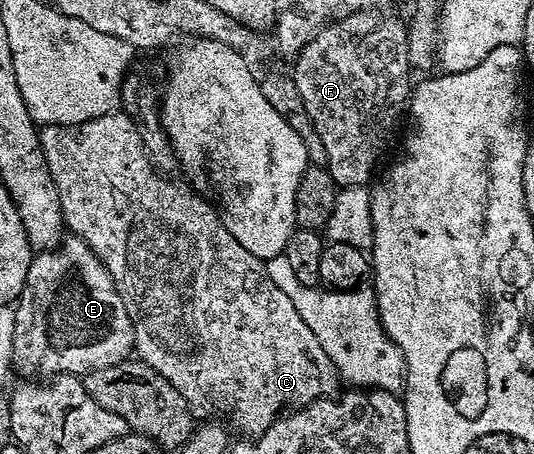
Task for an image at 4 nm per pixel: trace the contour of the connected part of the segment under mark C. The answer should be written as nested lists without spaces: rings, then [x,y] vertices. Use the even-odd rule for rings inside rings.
[[[110,113],[92,119],[86,123],[80,123],[74,127],[47,127],[42,126],[41,152],[45,155],[45,164],[53,178],[53,184],[57,190],[57,196],[61,202],[61,218],[64,226],[69,227],[74,236],[81,238],[87,246],[97,254],[97,260],[105,266],[105,271],[111,277],[115,289],[121,298],[121,305],[127,309],[127,313],[133,322],[133,347],[139,354],[140,362],[145,363],[155,373],[159,373],[170,385],[181,394],[186,401],[192,400],[192,395],[202,395],[213,407],[229,414],[229,419],[242,431],[242,436],[256,437],[262,435],[278,418],[282,409],[300,409],[308,403],[314,403],[316,399],[333,397],[338,394],[339,372],[337,366],[329,360],[327,353],[319,345],[315,333],[307,329],[307,325],[299,317],[295,305],[291,305],[291,299],[287,297],[269,279],[265,272],[265,263],[257,259],[231,233],[221,224],[220,214],[212,206],[204,203],[200,194],[194,193],[188,186],[180,187],[172,183],[169,177],[158,173],[153,163],[146,154],[145,147],[141,143],[140,135],[134,122],[124,113]]]

